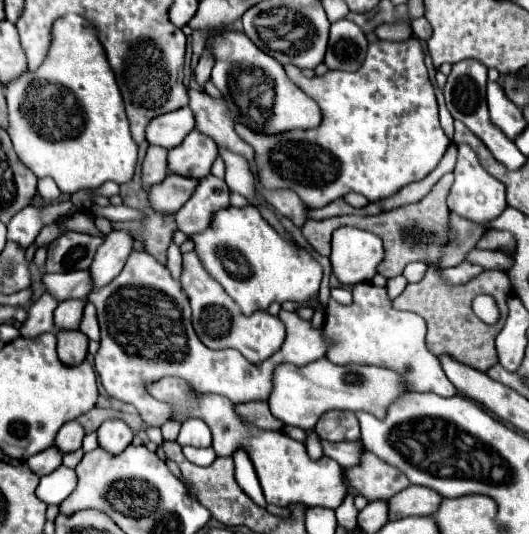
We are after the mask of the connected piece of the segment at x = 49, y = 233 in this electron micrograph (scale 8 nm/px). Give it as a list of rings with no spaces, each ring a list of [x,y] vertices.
[[[49,224],[49,226],[45,226],[41,232],[39,232],[39,236],[37,236],[37,244],[39,246],[43,246],[43,244],[51,244],[53,240],[57,240],[61,236],[61,230],[59,230],[59,226],[57,224]]]

